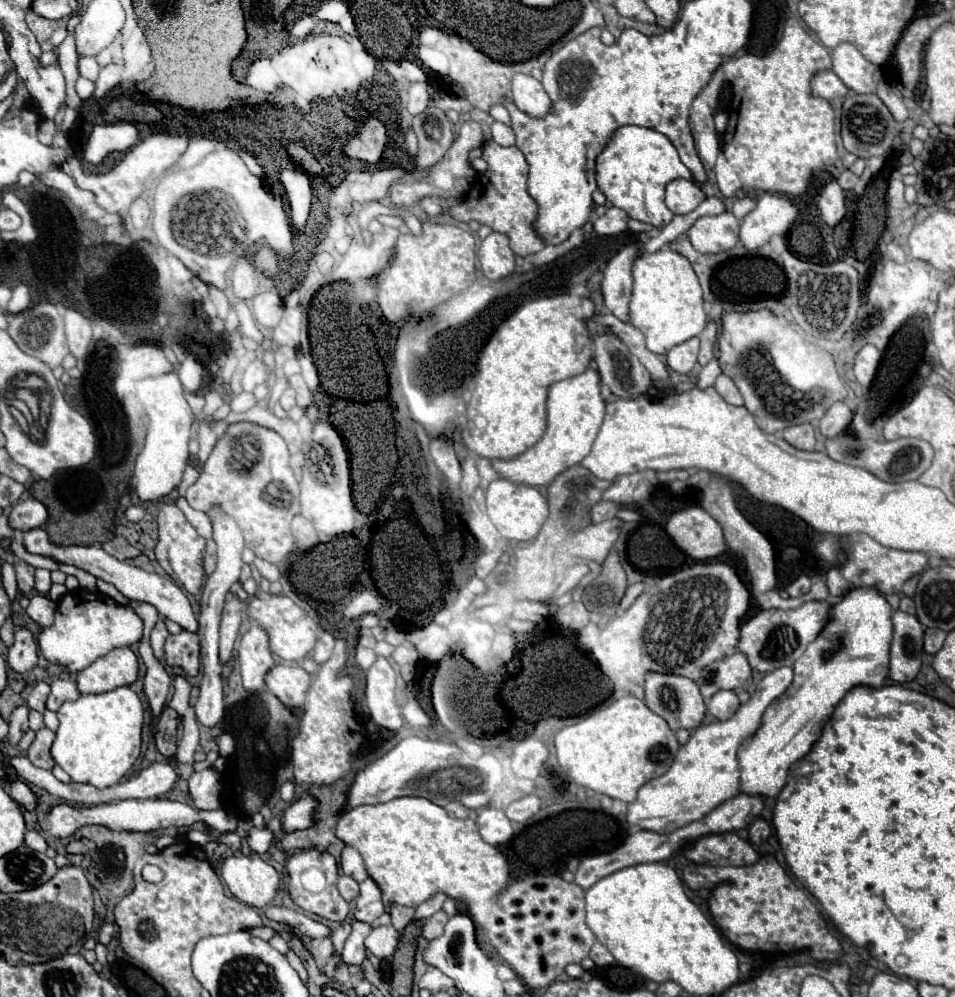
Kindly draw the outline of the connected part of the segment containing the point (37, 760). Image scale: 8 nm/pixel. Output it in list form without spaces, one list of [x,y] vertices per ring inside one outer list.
[[[46,727],[36,733],[36,739],[32,741],[30,749],[26,751],[26,757],[32,761],[32,765],[36,765],[40,769],[52,769],[56,765],[50,755],[50,747],[54,743],[54,737],[56,737],[56,733]]]

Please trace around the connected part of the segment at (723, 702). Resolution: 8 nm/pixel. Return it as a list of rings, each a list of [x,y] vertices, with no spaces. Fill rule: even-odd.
[[[718,691],[708,701],[708,713],[714,715],[716,719],[730,719],[736,713],[738,705],[740,701],[734,691]]]

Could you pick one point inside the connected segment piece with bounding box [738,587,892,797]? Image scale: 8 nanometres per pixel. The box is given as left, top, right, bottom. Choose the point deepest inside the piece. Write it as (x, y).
(853, 649)

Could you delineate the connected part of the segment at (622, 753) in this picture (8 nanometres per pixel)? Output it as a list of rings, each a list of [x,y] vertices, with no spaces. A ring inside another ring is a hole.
[[[634,695],[622,697],[610,707],[603,701],[592,711],[590,717],[564,727],[556,735],[558,763],[578,785],[630,803],[646,781],[664,775],[680,743],[666,719],[652,713],[646,703]]]

